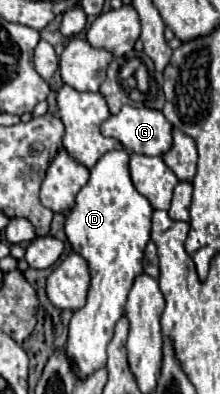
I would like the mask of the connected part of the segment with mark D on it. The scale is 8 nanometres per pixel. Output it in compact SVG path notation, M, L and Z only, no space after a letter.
M106 152L90 170L90 180L76 194L74 206L66 214L66 236L72 248L86 258L92 274L86 306L76 310L70 320L66 352L80 378L106 364L106 346L114 324L124 314L126 298L134 278L142 272L144 248L150 240L152 206L136 192L128 172L128 152Z

